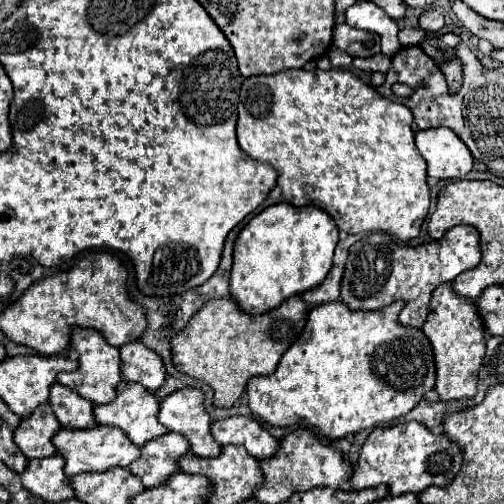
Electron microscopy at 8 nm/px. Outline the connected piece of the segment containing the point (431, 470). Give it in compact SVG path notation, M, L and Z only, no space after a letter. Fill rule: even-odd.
M410 421L392 427L376 427L362 445L358 465L350 477L350 489L386 485L388 495L422 493L426 487L446 487L460 471L460 447L442 433L428 431L422 423ZM452 449L452 455L450 455Z

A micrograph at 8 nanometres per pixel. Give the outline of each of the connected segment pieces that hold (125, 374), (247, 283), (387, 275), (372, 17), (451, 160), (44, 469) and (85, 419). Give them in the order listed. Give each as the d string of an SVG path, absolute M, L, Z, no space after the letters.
M132 341L128 345L122 345L120 357L122 357L122 379L124 381L140 383L150 391L162 387L166 379L162 359L152 349L144 347L144 343Z
M288 203L270 205L254 215L236 237L230 295L250 315L270 311L288 297L318 287L326 279L336 243L338 227L326 211L314 205L300 209Z
M470 225L452 227L440 241L430 241L418 247L398 247L394 237L386 233L370 233L356 241L348 251L348 261L342 279L342 301L350 309L374 311L394 301L406 301L400 311L400 325L422 327L428 313L432 291L446 281L454 281L462 271L474 269L480 263L478 231Z
M356 1L346 9L346 23L356 29L366 29L382 39L382 53L392 57L400 49L398 41L398 23L394 19L388 19L376 3L368 1Z
M428 129L418 131L416 147L428 163L428 175L434 179L454 181L462 179L472 169L472 155L464 141L458 139L454 131L448 129Z
M62 455L28 461L28 467L20 473L20 479L28 491L44 501L66 501L74 497L74 491L66 483Z
M60 383L52 385L48 403L50 403L50 407L62 427L84 429L84 427L96 425L96 419L92 413L94 403L80 397L76 391L72 391Z

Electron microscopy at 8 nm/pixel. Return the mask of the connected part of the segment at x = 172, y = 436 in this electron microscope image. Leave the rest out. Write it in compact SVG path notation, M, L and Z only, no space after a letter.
M164 433L160 439L144 443L142 455L128 465L144 487L154 487L178 471L178 457L188 451L188 441L178 433Z

